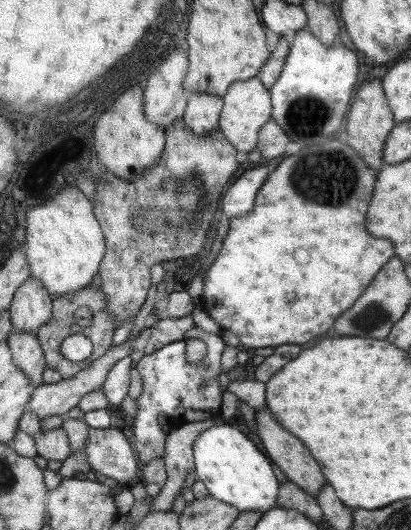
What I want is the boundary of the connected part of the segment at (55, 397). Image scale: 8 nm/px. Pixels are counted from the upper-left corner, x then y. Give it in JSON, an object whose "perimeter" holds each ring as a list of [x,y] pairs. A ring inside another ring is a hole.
{"perimeter":[[[133,341],[124,342],[120,345],[114,345],[109,348],[99,360],[95,360],[92,364],[89,364],[87,368],[77,372],[72,378],[63,378],[57,383],[41,384],[37,386],[36,392],[32,395],[32,401],[30,401],[29,409],[37,413],[37,417],[40,420],[47,419],[47,417],[66,417],[69,409],[80,405],[80,401],[85,395],[95,391],[97,388],[101,388],[104,385],[104,381],[108,379],[110,371],[114,368],[114,365],[129,357],[134,350]]]}

